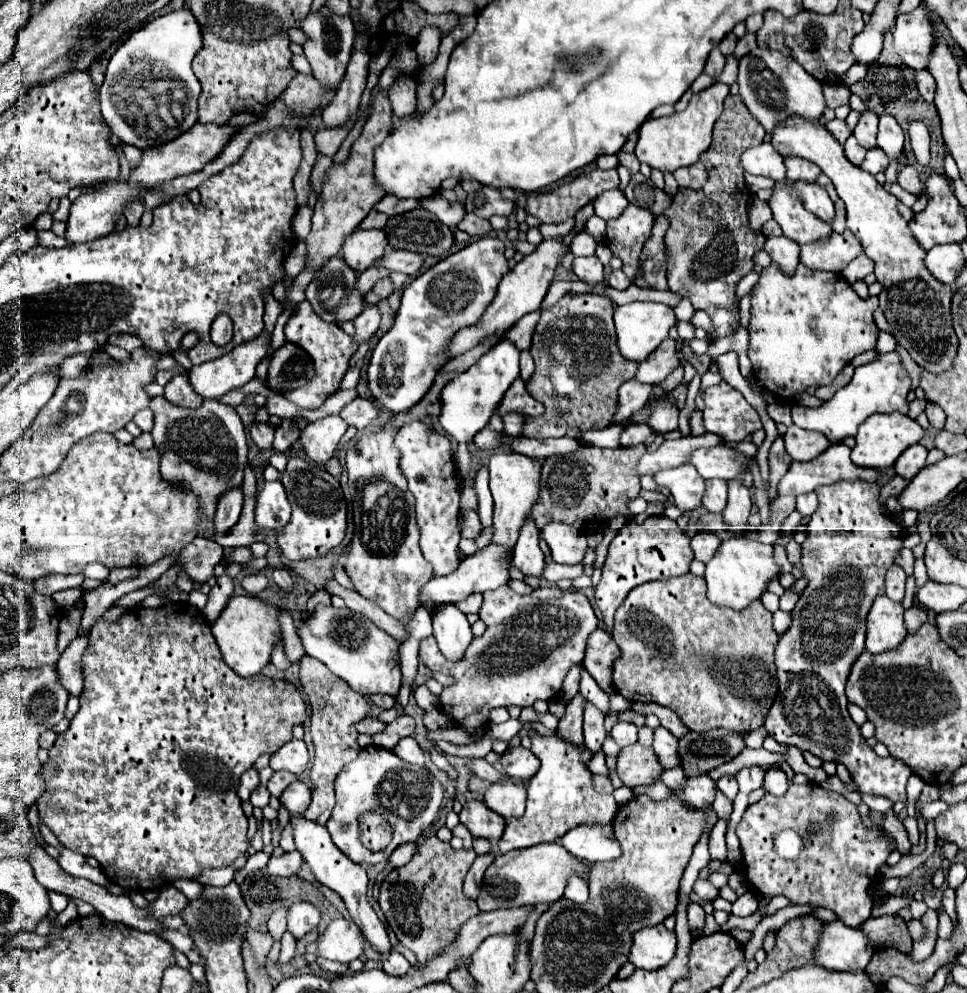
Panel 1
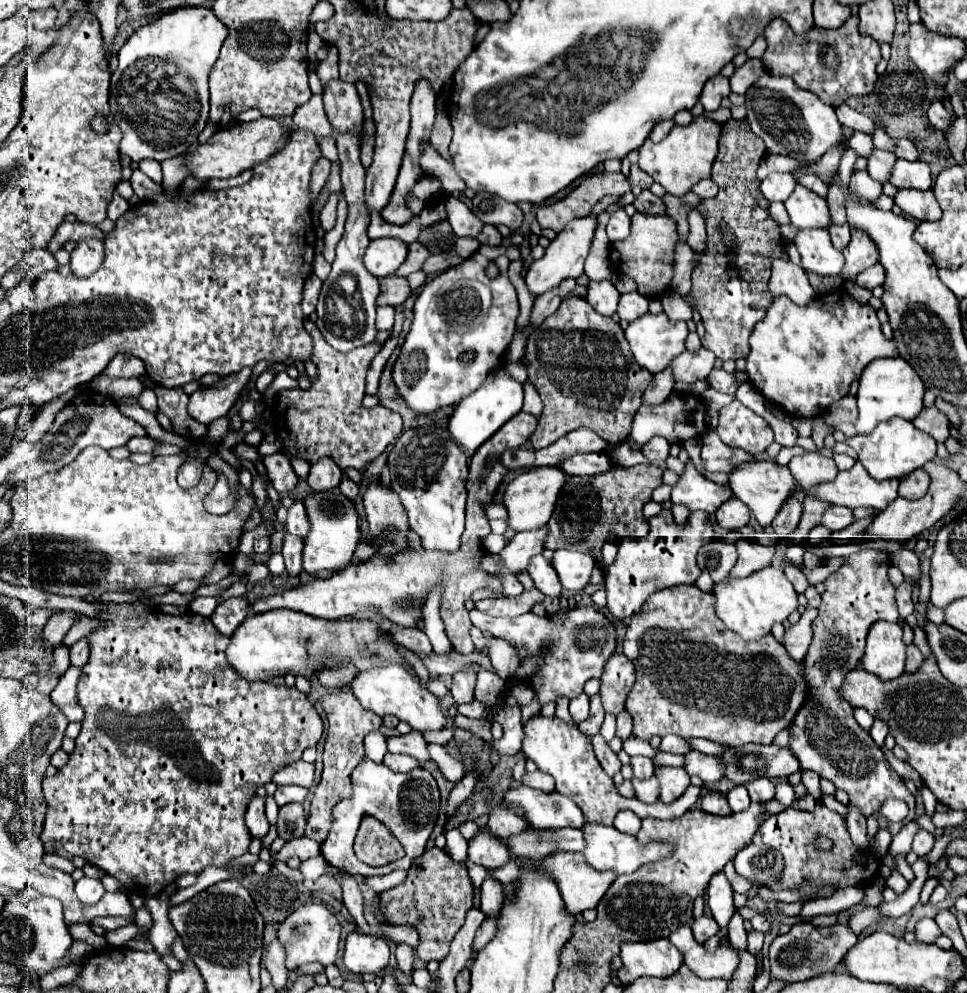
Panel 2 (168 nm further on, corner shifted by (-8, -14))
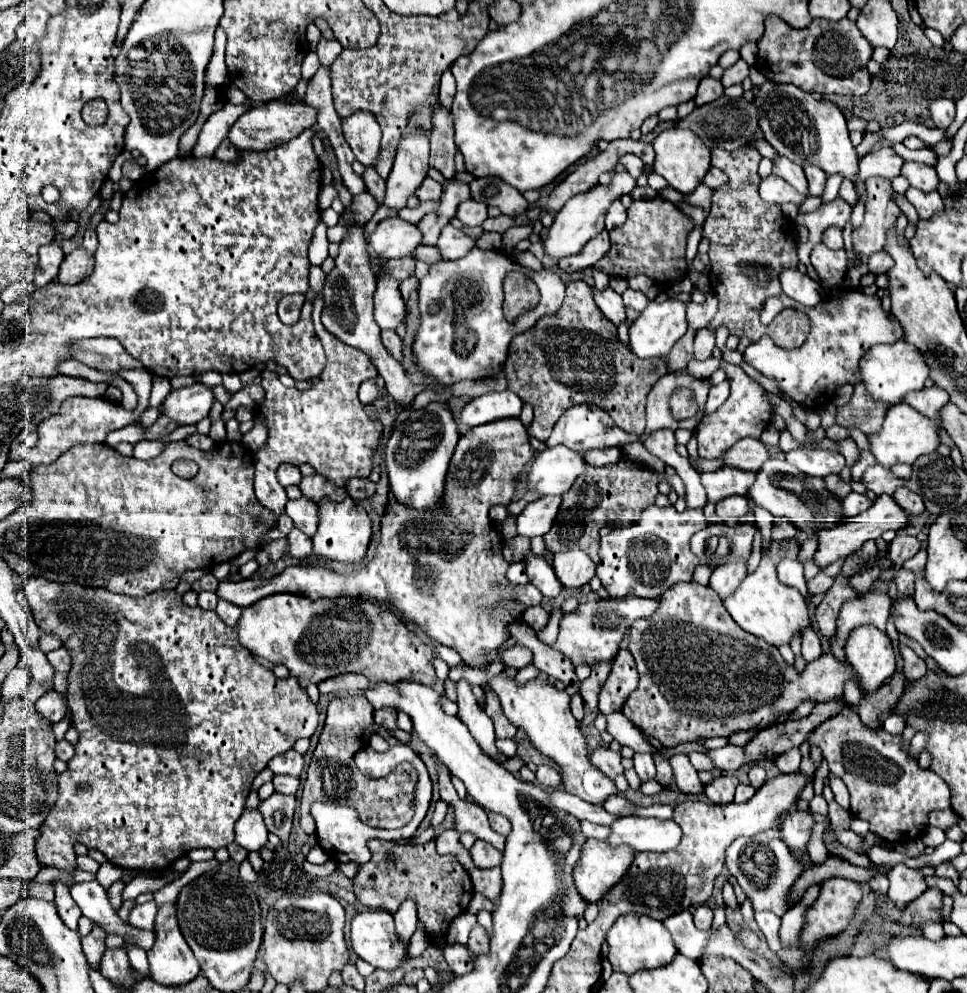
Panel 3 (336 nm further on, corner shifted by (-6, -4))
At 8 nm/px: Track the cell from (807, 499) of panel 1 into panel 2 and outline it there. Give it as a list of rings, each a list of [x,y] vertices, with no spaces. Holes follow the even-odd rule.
[[[830,506],[824,514],[822,514],[822,524],[828,526],[830,530],[844,530],[854,522],[852,510],[846,506]]]

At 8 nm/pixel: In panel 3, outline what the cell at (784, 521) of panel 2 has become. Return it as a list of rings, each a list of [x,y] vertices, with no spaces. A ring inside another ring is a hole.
[[[780,518],[774,522],[772,526],[772,540],[784,540],[784,538],[790,538],[790,536],[796,536],[796,526],[786,520],[786,518]]]

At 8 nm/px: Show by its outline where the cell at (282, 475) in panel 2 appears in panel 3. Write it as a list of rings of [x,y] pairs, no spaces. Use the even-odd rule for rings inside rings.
[[[280,464],[278,470],[276,470],[276,476],[278,476],[278,482],[282,486],[300,484],[300,480],[302,480],[302,474],[300,474],[298,466],[292,466],[292,464]]]

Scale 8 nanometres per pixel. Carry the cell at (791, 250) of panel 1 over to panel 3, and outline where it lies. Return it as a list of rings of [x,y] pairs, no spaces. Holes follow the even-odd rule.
[[[784,268],[780,272],[780,282],[784,294],[804,306],[816,306],[822,300],[822,286],[798,268]]]

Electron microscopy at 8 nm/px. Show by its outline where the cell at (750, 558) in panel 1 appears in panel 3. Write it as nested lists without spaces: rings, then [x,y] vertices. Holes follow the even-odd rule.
[[[764,542],[762,548],[764,556],[760,566],[742,580],[736,592],[724,600],[724,606],[742,630],[758,638],[764,638],[768,644],[780,646],[780,644],[790,644],[792,634],[802,632],[810,624],[810,614],[804,596],[796,588],[790,588],[778,580],[776,564],[768,556],[768,544],[770,542]]]

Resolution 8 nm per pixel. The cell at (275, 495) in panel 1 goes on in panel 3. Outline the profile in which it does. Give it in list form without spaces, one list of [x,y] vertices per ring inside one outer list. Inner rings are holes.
[[[302,496],[298,500],[288,500],[286,514],[294,520],[294,526],[302,530],[306,536],[312,536],[316,532],[318,512],[316,512],[316,504],[310,498]]]

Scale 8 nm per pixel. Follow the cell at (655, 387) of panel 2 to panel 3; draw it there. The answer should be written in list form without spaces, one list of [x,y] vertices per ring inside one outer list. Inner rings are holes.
[[[688,330],[684,338],[678,340],[678,344],[672,348],[672,352],[668,352],[668,356],[664,356],[668,372],[676,372],[676,370],[684,370],[686,364],[692,360],[692,340],[694,340],[696,330]]]

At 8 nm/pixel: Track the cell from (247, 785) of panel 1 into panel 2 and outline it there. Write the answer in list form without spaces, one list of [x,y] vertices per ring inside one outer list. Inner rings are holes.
[[[254,796],[252,802],[248,804],[248,810],[246,810],[246,826],[252,834],[252,838],[264,838],[268,834],[268,820],[264,816],[264,798],[260,796]]]

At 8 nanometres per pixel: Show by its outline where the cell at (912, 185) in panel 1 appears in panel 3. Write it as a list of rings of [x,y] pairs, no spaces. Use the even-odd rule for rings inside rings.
[[[910,186],[906,190],[906,198],[916,208],[920,218],[932,218],[934,214],[940,214],[942,198],[938,192],[922,192],[922,190]]]

